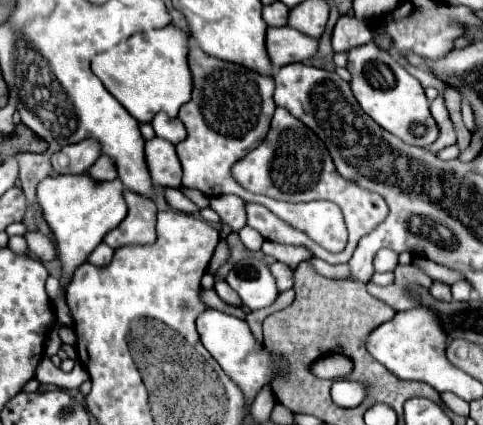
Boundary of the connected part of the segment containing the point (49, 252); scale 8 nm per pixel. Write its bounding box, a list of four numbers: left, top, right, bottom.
[25,231,55,261]

